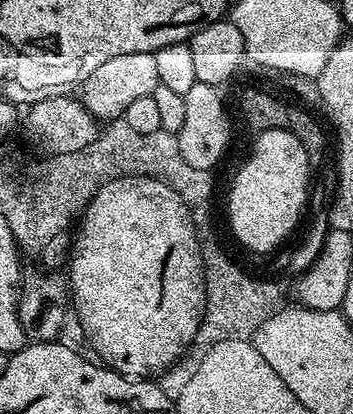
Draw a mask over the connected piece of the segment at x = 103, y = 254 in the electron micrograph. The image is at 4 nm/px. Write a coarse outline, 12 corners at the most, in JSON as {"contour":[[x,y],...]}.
{"contour":[[107,180],[73,237],[93,355],[158,372],[202,312],[190,207]]}

